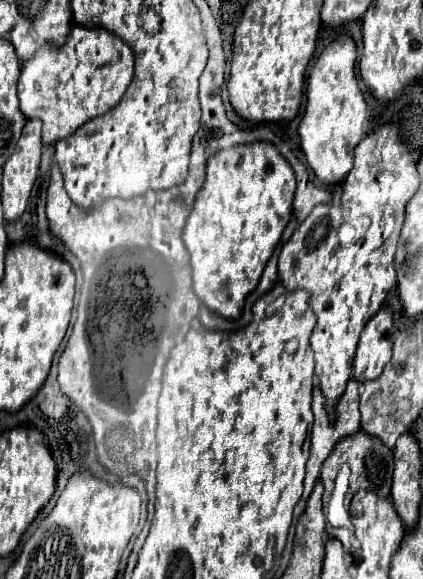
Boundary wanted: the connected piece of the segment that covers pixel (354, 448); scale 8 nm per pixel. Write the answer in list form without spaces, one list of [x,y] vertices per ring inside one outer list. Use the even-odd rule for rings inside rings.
[[[357,432],[353,436],[347,436],[343,438],[335,450],[331,452],[331,456],[323,462],[323,468],[321,468],[321,484],[325,488],[323,492],[323,506],[327,510],[327,504],[329,504],[329,498],[331,498],[331,492],[335,488],[335,478],[337,478],[337,472],[341,468],[341,464],[349,464],[351,468],[351,492],[355,490],[369,490],[373,494],[377,494],[379,498],[389,498],[391,494],[391,484],[393,484],[393,452],[383,446],[383,442],[379,442],[377,438],[371,438],[369,434],[363,434]]]

